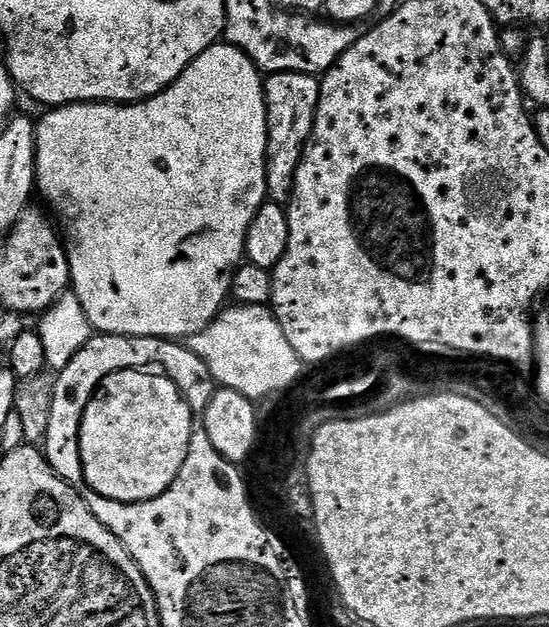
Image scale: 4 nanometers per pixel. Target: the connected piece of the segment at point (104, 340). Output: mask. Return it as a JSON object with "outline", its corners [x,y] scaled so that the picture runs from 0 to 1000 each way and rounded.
{"outline":[[[173,531],[124,574],[115,590],[104,592],[95,625],[95,659],[87,675],[87,695],[80,707],[80,722],[87,740],[124,774],[137,778],[157,775],[155,753],[148,737],[148,673],[155,652],[179,622],[184,609],[208,593],[237,585],[268,585],[302,596],[324,614],[324,620],[346,641],[355,662],[375,659],[384,632],[390,630],[393,611],[379,581],[350,561],[344,550],[315,539],[279,539],[277,536],[226,536],[224,533]]]}

